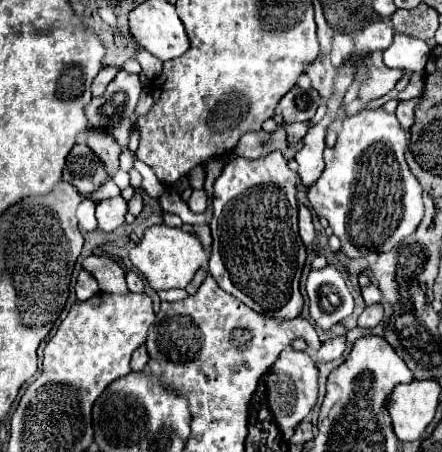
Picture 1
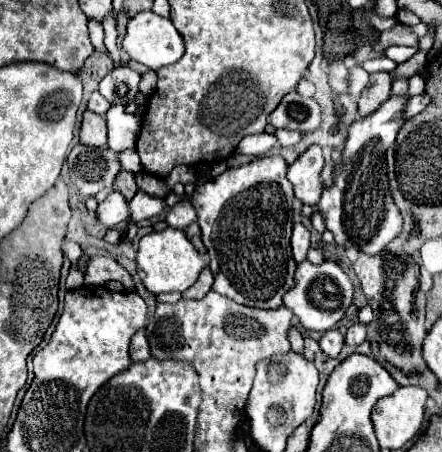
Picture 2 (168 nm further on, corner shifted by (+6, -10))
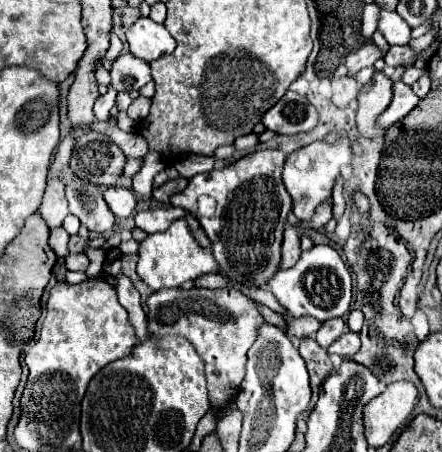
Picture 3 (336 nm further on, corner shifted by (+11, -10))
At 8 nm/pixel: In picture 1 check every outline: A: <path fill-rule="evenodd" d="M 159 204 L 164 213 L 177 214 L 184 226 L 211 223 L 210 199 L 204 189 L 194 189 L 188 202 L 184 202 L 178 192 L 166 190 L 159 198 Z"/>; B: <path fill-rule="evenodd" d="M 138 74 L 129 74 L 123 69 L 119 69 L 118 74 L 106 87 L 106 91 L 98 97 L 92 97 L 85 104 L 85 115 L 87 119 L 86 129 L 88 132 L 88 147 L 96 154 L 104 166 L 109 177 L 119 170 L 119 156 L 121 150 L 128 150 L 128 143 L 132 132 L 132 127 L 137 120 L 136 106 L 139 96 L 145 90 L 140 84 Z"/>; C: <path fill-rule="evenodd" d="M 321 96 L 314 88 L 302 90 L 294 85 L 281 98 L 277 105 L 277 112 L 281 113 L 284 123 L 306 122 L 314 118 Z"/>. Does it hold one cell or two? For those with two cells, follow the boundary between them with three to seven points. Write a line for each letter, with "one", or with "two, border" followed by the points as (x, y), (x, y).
A: two, border (187, 202), (188, 207), (196, 213), (208, 211)
B: two, border (88, 133), (91, 131), (104, 132), (121, 149)
C: one

